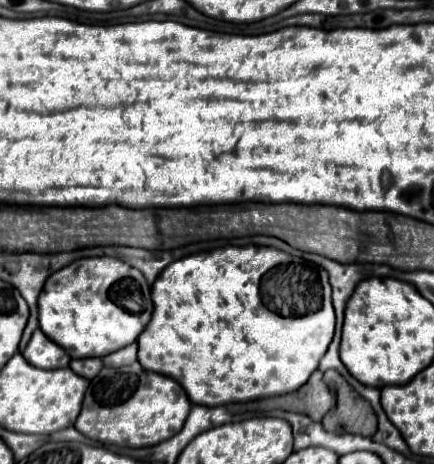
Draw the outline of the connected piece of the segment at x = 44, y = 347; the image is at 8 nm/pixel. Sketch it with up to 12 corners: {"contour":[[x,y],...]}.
{"contour":[[41,329],[23,357],[41,369],[67,367],[71,357]]}

